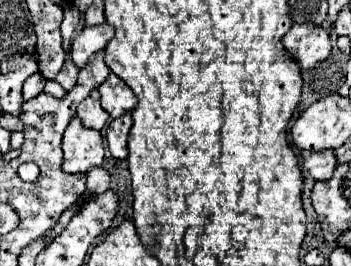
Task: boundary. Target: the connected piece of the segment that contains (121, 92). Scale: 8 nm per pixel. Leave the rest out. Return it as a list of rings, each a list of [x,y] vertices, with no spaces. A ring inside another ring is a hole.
[[[109,74],[109,78],[99,86],[99,94],[101,94],[101,106],[109,112],[111,118],[131,112],[137,104],[137,96],[115,74]]]

